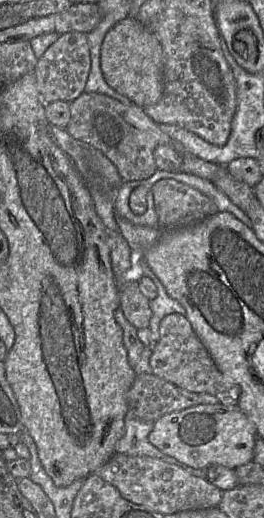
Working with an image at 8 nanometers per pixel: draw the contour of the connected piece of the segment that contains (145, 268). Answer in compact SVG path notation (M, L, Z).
M134 258L135 263L142 269L143 276L152 279L156 288L157 296L150 300L152 316L150 320L150 347L153 347L160 339L159 327L161 320L168 314L179 313L185 316L185 308L175 299L173 299L165 290L164 285L159 278L153 273L147 262L142 258Z

